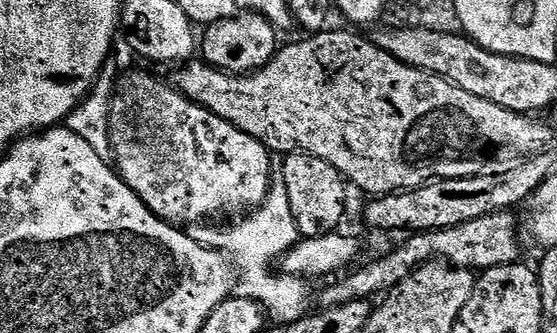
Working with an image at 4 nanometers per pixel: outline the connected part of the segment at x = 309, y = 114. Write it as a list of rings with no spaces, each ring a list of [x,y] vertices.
[[[320,33],[317,37],[312,37],[309,41],[300,41],[297,45],[288,45],[277,48],[276,54],[267,65],[263,65],[256,72],[247,75],[237,75],[235,73],[223,73],[221,69],[216,69],[212,65],[200,59],[192,59],[187,62],[176,73],[175,88],[202,107],[209,109],[214,115],[226,119],[234,127],[238,127],[246,135],[258,139],[269,151],[280,152],[280,155],[301,152],[314,155],[318,159],[326,159],[330,167],[337,169],[345,182],[357,185],[368,195],[383,195],[386,193],[398,193],[401,189],[417,189],[419,185],[426,184],[427,181],[437,179],[447,179],[449,177],[473,177],[476,173],[485,172],[489,168],[491,161],[496,161],[498,154],[495,153],[488,143],[486,137],[474,131],[470,123],[464,119],[468,115],[462,107],[456,103],[456,95],[466,95],[462,87],[451,85],[445,77],[437,77],[434,73],[428,73],[425,69],[415,69],[398,59],[394,59],[386,51],[382,51],[367,36],[359,37],[356,33]]]

